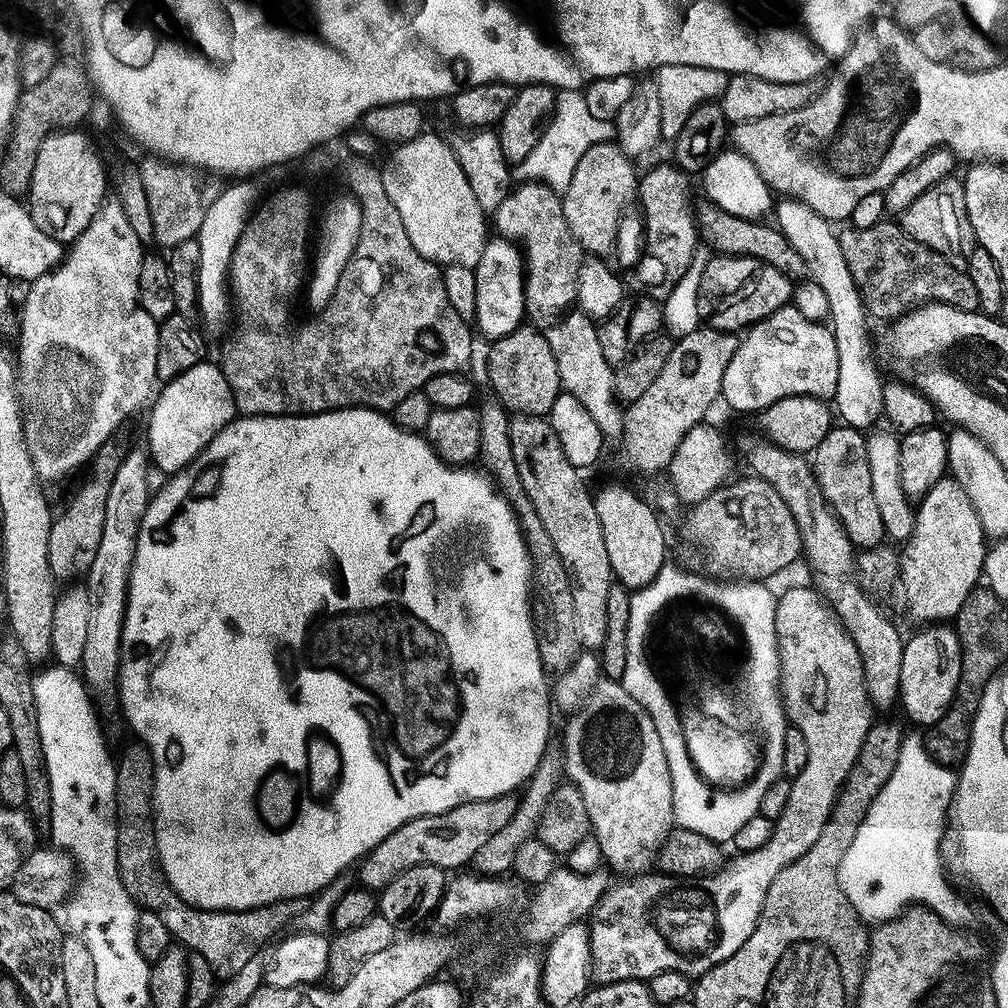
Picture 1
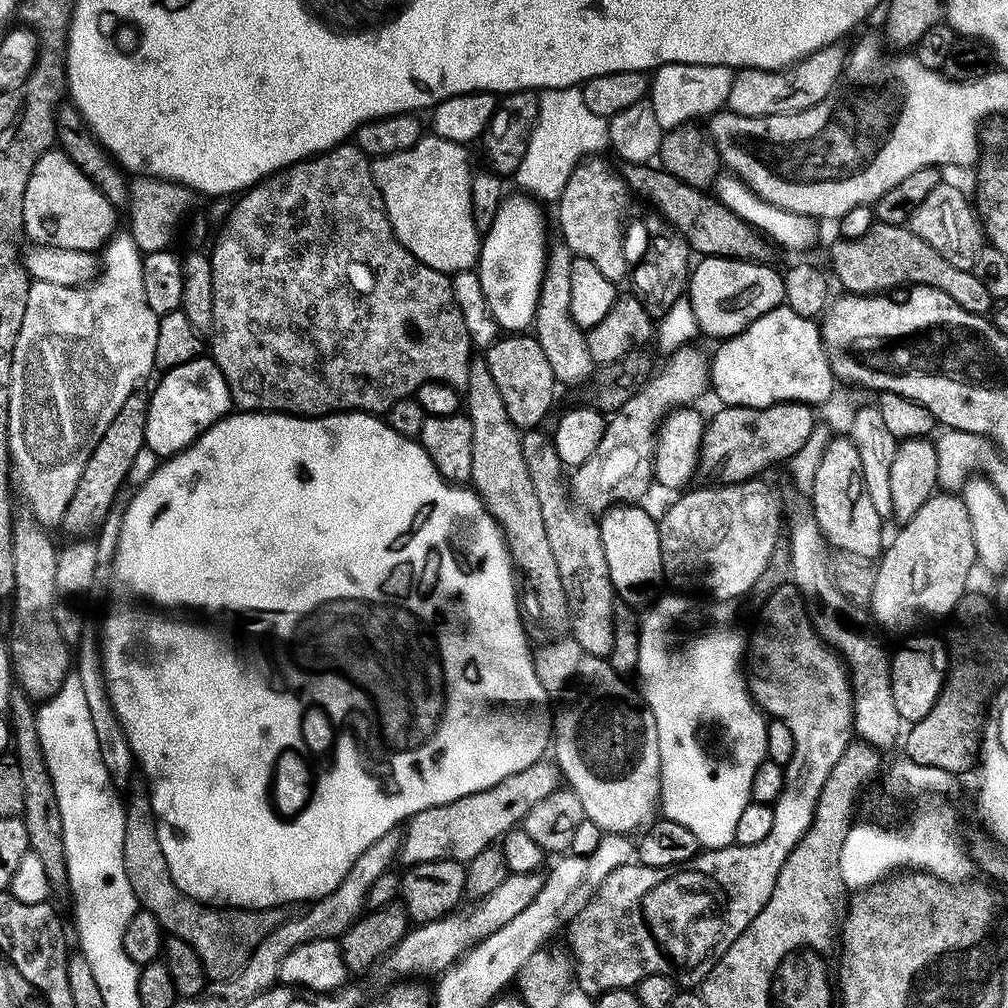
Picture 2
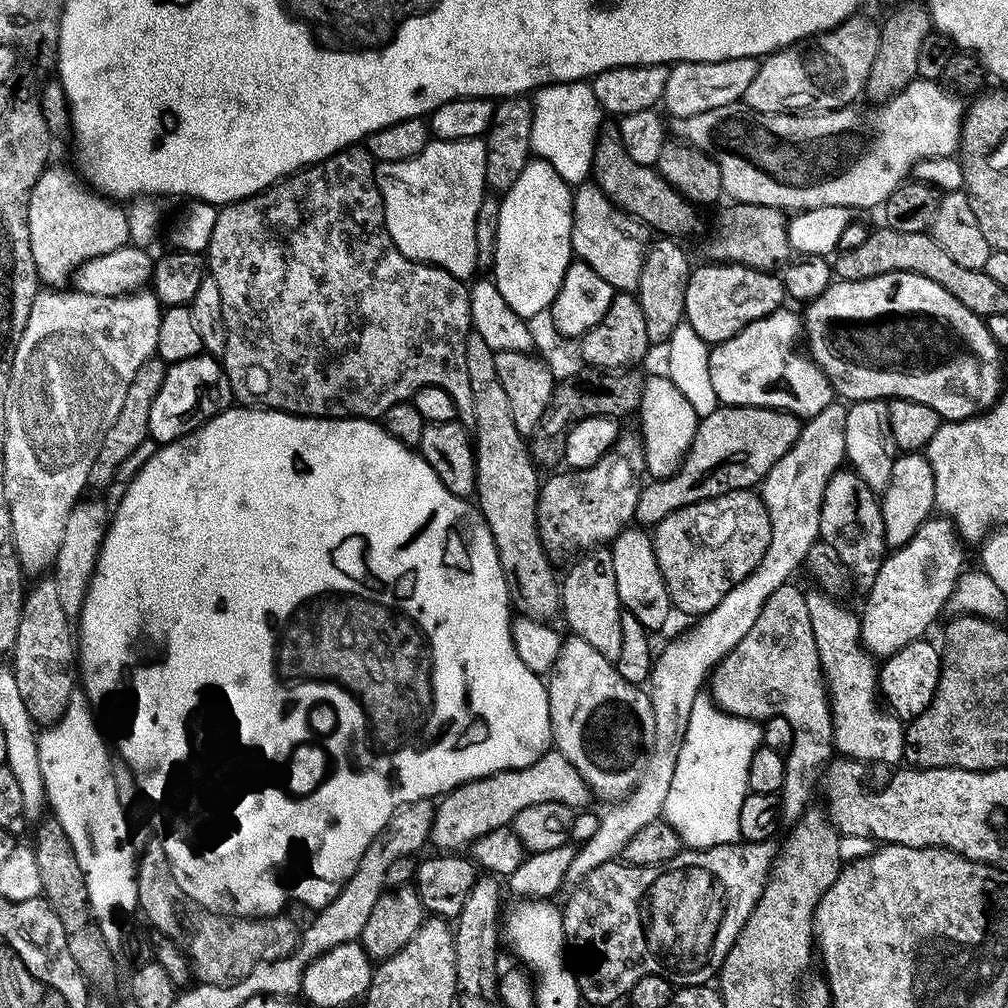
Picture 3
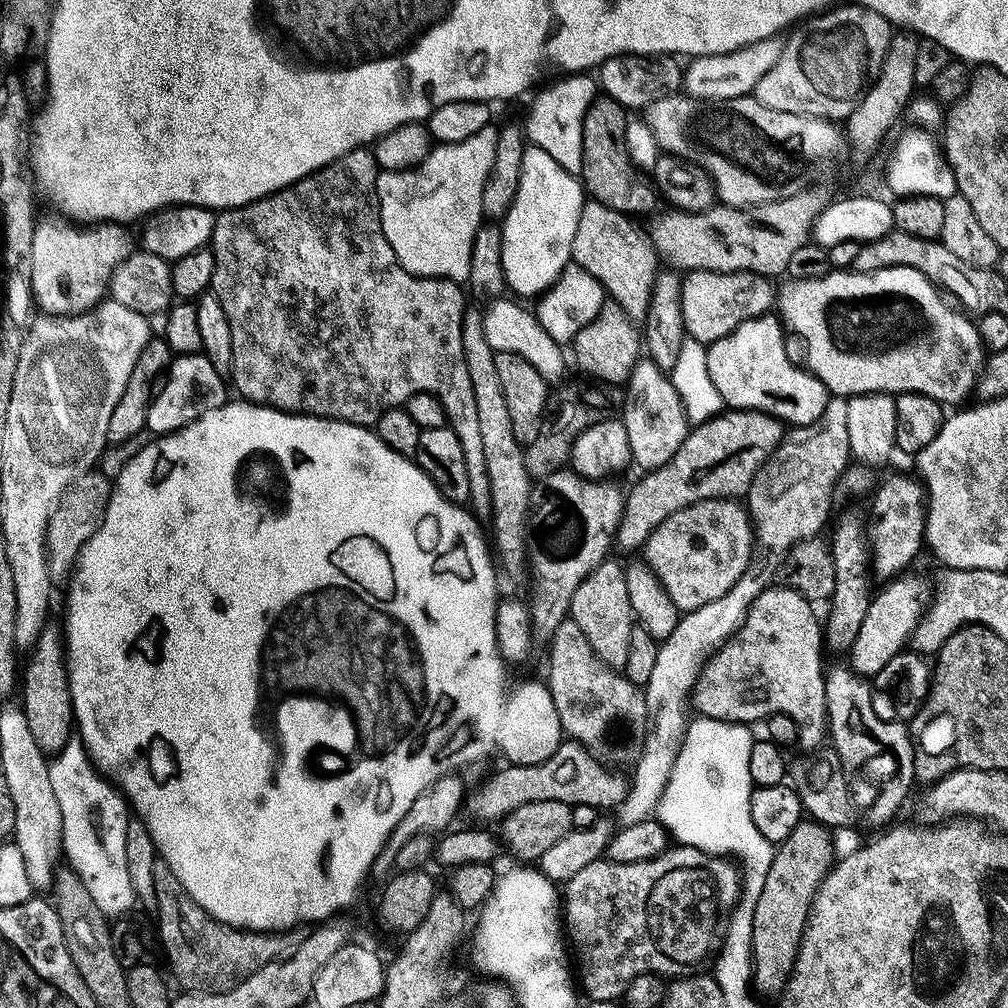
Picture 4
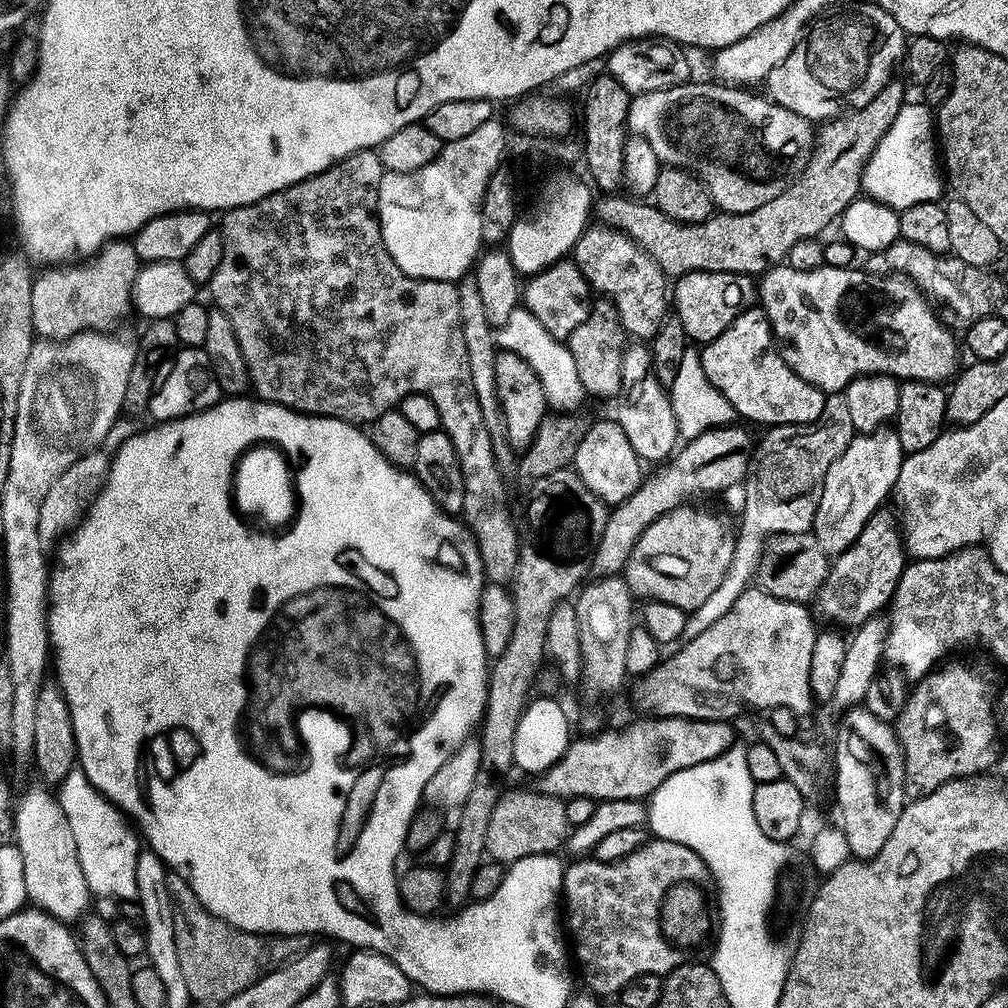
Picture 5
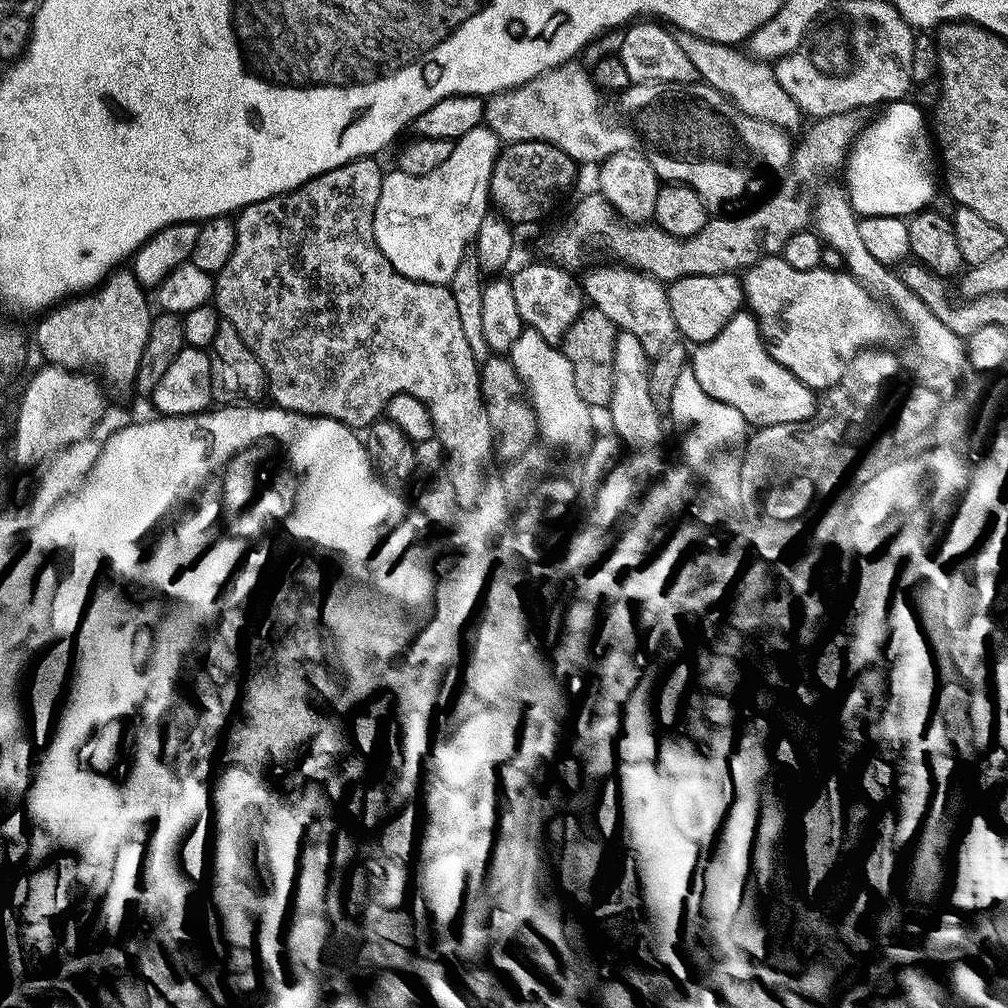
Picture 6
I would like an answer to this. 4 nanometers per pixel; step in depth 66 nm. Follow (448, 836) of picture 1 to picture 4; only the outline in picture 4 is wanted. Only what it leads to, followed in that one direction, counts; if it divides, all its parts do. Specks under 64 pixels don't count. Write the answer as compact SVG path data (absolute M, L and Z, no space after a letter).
M565 739L554 750L554 754L550 754L550 758L545 760L537 760L535 762L512 762L501 772L496 772L476 793L469 795L466 800L466 810L472 816L476 816L480 820L493 820L499 822L504 817L509 816L514 810L518 810L518 806L526 806L526 802L562 802L563 804L578 806L594 806L597 810L604 808L615 809L617 805L627 798L629 790L629 781L620 777L616 770L609 770L605 765L601 764L588 749L576 743L574 740Z

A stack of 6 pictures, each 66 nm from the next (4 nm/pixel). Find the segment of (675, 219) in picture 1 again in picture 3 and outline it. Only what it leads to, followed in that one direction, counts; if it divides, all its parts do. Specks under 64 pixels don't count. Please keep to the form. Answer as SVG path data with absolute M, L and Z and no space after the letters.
M656 238L644 253L642 278L634 295L642 306L642 314L646 317L646 334L653 345L667 342L673 330L684 320L686 286L694 264L693 261L688 261L688 256L680 244L683 243L672 238Z

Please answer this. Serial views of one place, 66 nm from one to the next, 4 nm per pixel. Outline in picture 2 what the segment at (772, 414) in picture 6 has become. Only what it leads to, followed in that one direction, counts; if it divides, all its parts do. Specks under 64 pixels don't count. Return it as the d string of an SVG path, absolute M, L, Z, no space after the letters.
M781 306L762 314L746 330L737 336L719 341L716 353L710 356L710 388L716 391L719 403L724 406L750 406L765 408L771 404L811 404L819 406L832 396L838 381L832 374L832 363L828 361L828 351L824 348L822 328L815 319L807 320L802 314L794 314L787 306Z

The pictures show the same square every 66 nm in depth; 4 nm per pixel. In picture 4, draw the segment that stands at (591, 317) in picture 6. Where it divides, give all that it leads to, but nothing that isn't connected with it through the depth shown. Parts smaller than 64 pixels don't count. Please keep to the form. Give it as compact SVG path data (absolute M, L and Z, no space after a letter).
M611 298L605 299L602 310L598 310L598 314L594 314L594 322L590 322L586 326L582 326L582 330L578 330L578 334L571 342L570 352L576 355L576 364L588 376L593 376L593 381L599 382L604 386L624 386L627 385L632 367L642 359L642 332L639 327L626 314L626 310L622 310L622 306L618 306L618 302L614 302Z

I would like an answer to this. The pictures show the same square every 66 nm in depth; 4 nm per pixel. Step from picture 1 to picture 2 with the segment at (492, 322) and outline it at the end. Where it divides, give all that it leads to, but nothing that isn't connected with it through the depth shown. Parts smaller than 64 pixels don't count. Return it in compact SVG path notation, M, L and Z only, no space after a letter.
M509 195L500 201L500 209L490 230L483 233L478 257L480 285L486 306L497 329L508 334L520 334L533 327L550 251L548 236L544 233L543 210L531 195L520 195L524 196Z

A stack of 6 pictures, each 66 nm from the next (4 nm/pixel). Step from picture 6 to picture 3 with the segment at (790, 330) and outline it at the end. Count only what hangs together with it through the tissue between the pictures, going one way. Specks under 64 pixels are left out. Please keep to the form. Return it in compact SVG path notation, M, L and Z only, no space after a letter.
M890 272L860 281L837 279L805 308L802 328L812 347L811 359L826 374L841 401L913 400L930 406L941 421L947 422L966 420L1000 399L1005 387L1001 345L990 338L988 325L981 317L966 310L958 298L922 274Z

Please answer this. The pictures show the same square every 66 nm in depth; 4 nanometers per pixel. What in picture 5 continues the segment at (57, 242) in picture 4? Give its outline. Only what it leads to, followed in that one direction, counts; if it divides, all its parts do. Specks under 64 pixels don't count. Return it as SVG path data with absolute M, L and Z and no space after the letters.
M127 239L105 244L94 256L71 266L52 266L32 282L32 331L39 339L63 342L80 332L107 332L124 320L132 307L132 283L142 262Z

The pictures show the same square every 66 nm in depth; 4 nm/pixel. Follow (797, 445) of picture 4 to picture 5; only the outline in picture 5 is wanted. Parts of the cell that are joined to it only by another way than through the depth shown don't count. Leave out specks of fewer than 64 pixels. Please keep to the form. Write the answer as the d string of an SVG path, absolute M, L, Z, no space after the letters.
M843 394L825 395L822 414L814 422L809 424L778 424L769 427L765 432L768 433L761 440L759 437L758 443L755 445L752 462L748 466L748 475L742 484L742 489L744 488L743 514L740 524L738 522L736 550L735 556L731 560L731 567L727 570L725 578L722 578L722 583L718 589L706 598L706 602L702 606L689 613L684 631L687 639L696 637L703 630L712 626L718 618L722 618L724 614L728 613L738 595L742 594L751 583L750 578L753 579L758 570L758 564L754 558L758 548L758 540L765 539L764 541L767 541L774 536L793 536L811 529L812 516L816 513L816 500L812 498L810 500L800 499L807 492L815 493L819 489L826 478L826 470L830 470L830 466L844 453L846 446L850 446L852 437L857 435L854 421L850 419L849 406Z

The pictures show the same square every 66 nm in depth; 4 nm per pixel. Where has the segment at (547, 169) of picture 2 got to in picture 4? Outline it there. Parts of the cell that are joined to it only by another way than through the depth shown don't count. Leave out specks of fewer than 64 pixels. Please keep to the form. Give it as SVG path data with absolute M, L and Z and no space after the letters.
M568 74L557 80L560 80L557 84L542 89L533 98L528 108L528 121L523 121L522 127L535 147L546 150L558 166L576 174L582 166L583 122L588 107L598 95L598 80L592 74Z

